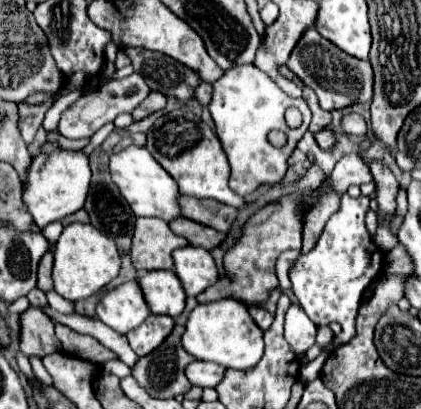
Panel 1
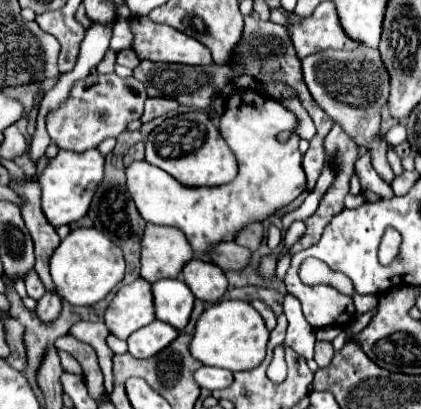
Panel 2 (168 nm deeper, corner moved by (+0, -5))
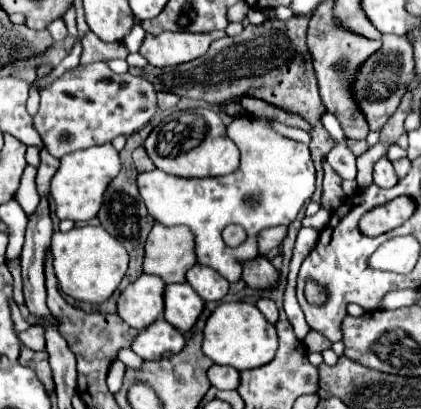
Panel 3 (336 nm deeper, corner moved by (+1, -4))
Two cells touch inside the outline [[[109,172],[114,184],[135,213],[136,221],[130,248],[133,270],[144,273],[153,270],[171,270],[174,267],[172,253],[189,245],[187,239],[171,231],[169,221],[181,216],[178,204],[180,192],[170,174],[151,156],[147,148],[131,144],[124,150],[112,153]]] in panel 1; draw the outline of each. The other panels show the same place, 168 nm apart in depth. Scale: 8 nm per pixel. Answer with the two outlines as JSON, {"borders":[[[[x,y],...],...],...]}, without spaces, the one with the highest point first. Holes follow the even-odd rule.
{"borders":[[[[131,144],[124,150],[112,153],[109,159],[109,172],[114,184],[131,207],[136,217],[161,218],[165,223],[181,216],[178,204],[180,192],[170,174],[151,156],[147,148]]],[[[136,217],[130,248],[133,270],[144,273],[153,270],[171,270],[172,253],[189,245],[187,239],[171,231],[169,223],[155,217]]]]}

